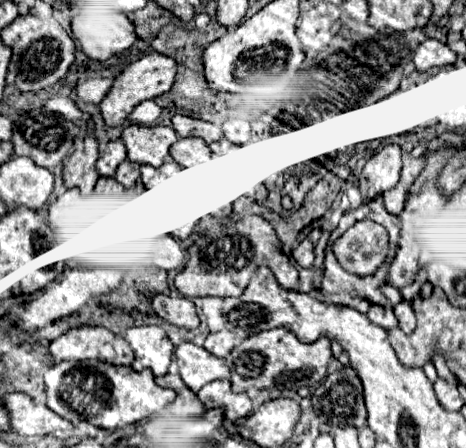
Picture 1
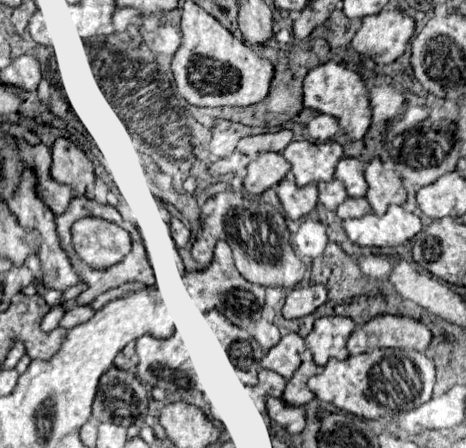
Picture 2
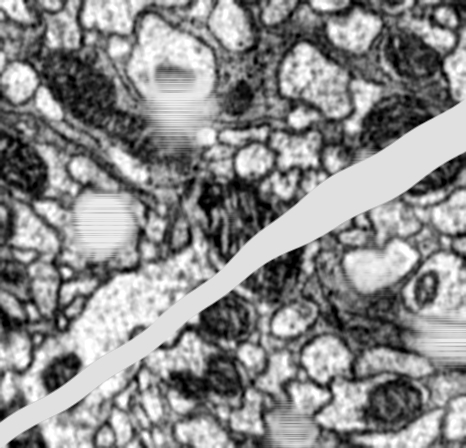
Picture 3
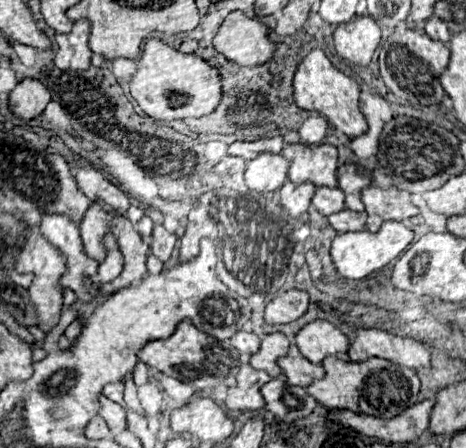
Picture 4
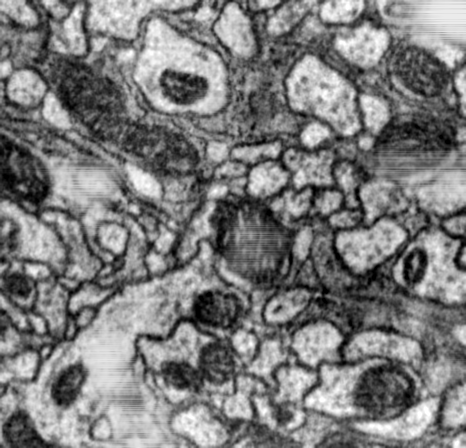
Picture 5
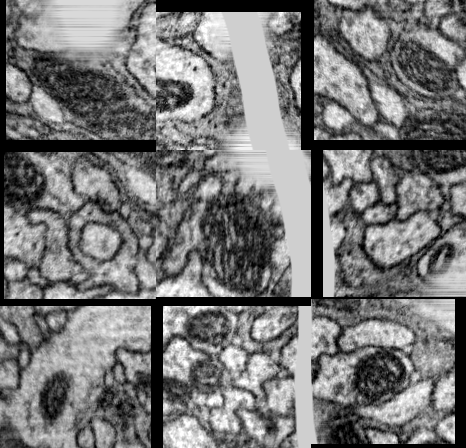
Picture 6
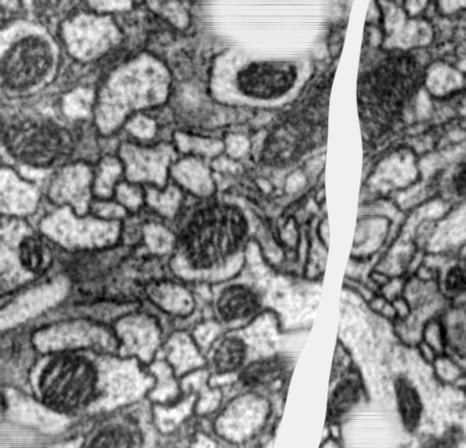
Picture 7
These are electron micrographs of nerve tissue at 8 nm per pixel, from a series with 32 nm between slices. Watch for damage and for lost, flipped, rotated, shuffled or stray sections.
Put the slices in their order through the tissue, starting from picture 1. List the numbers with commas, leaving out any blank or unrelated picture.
1, 2, 7, 6, 5, 3, 4

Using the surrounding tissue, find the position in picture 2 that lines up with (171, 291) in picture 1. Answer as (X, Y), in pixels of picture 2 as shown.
(307, 280)

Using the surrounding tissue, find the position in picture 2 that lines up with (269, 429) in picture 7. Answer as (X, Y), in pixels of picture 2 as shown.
(159, 439)

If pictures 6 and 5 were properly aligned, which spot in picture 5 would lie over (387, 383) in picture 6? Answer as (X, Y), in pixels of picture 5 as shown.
(394, 397)

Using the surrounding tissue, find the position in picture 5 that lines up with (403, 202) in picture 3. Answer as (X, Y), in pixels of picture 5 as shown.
(391, 183)

